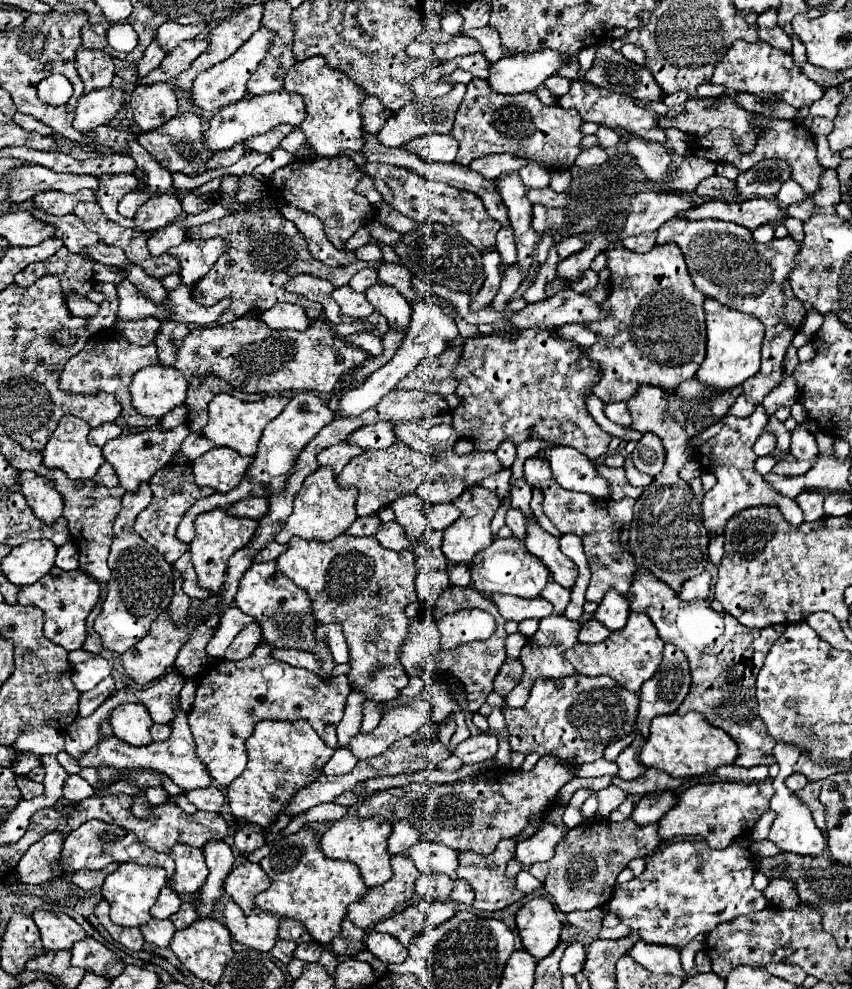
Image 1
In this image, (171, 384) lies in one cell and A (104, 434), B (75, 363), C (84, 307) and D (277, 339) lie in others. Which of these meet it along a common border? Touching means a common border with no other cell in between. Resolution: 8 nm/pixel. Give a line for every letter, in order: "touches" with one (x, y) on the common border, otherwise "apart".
A: apart
B: touches (131, 395)
C: apart
D: touches (181, 372)

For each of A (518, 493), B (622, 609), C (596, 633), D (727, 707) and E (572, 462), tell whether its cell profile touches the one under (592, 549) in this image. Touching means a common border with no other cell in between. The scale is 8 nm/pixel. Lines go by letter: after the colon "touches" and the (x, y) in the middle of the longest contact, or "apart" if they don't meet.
A: touches (527, 483)
B: touches (610, 590)
C: apart
D: touches (631, 580)
E: touches (568, 488)

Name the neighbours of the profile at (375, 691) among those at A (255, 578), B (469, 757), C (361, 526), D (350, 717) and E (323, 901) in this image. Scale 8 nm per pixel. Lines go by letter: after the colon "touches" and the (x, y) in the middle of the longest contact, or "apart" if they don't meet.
A: touches (300, 587)
B: apart
C: touches (359, 535)
D: touches (361, 690)
E: apart

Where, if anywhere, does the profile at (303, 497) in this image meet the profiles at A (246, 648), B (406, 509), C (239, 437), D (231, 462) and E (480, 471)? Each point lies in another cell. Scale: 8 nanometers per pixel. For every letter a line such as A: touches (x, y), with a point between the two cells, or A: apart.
A: apart
B: apart
C: apart
D: apart
E: touches (348, 486)

